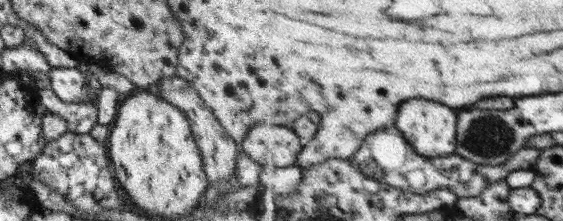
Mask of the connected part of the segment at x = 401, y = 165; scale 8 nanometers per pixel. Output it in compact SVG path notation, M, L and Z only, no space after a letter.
M392 124L387 128L376 130L368 134L363 141L360 151L349 160L361 169L368 177L374 178L388 185L396 185L398 189L410 193L426 195L435 189L452 189L460 197L478 197L495 181L507 178L512 172L518 170L536 170L544 151L534 148L518 150L508 162L502 165L482 165L468 158L453 153L448 157L422 157L404 137L404 134Z

